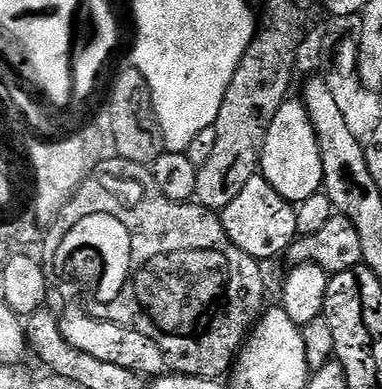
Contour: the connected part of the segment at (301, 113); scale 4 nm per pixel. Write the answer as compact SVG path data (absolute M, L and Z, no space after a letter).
M287 100L276 112L264 140L260 174L291 204L308 200L308 196L323 189L320 147L314 125L310 123L308 112L301 101Z

